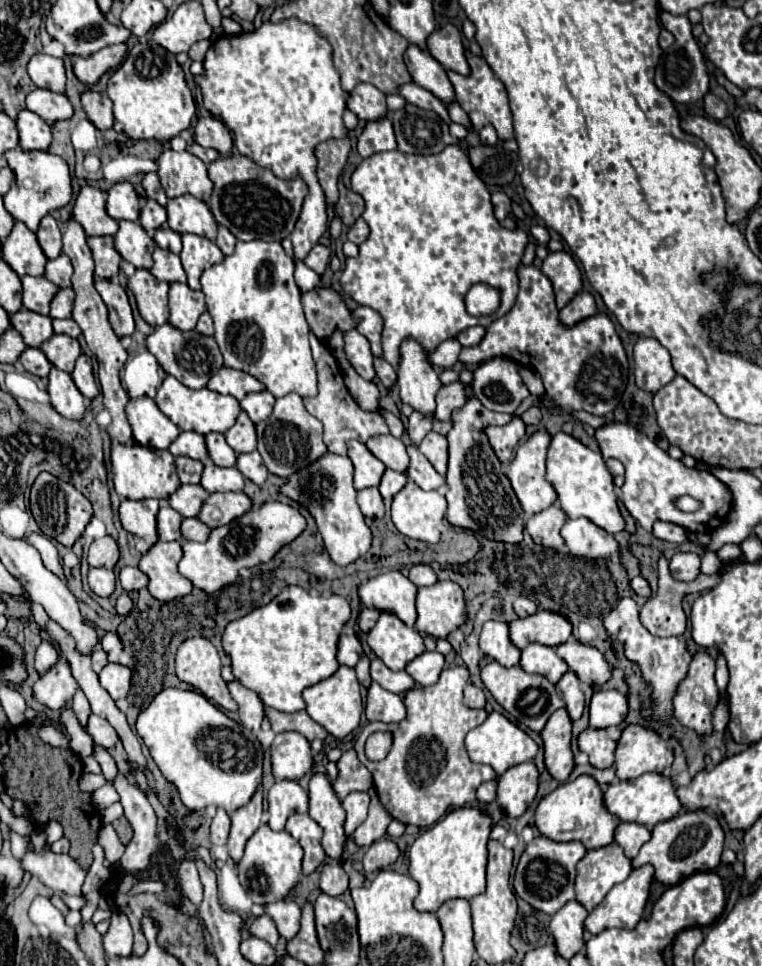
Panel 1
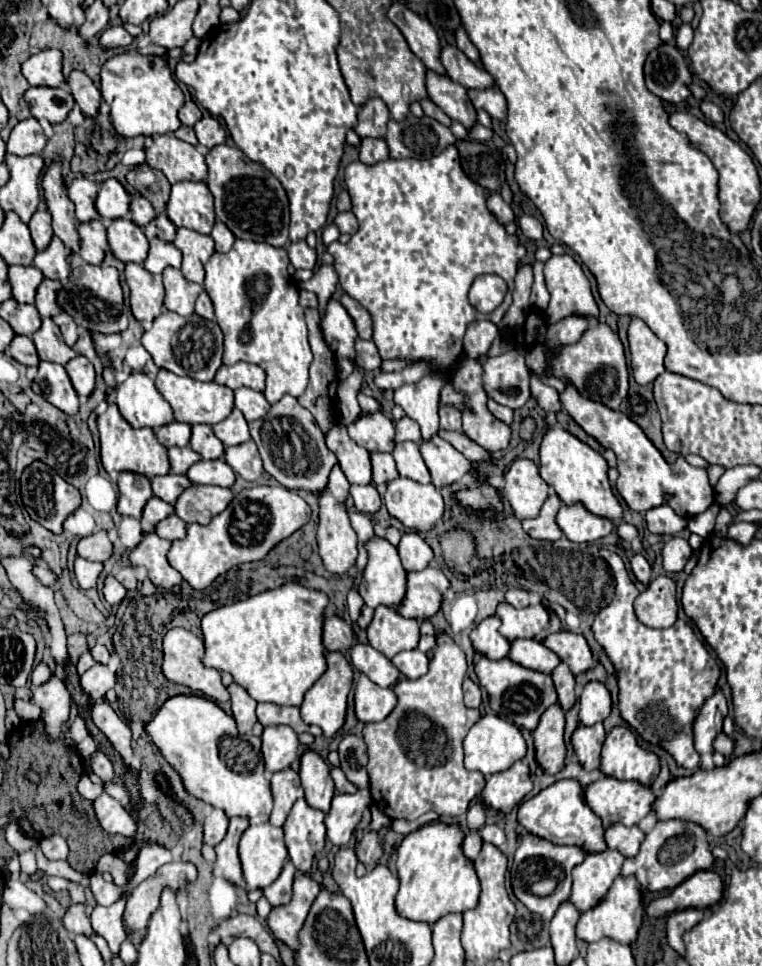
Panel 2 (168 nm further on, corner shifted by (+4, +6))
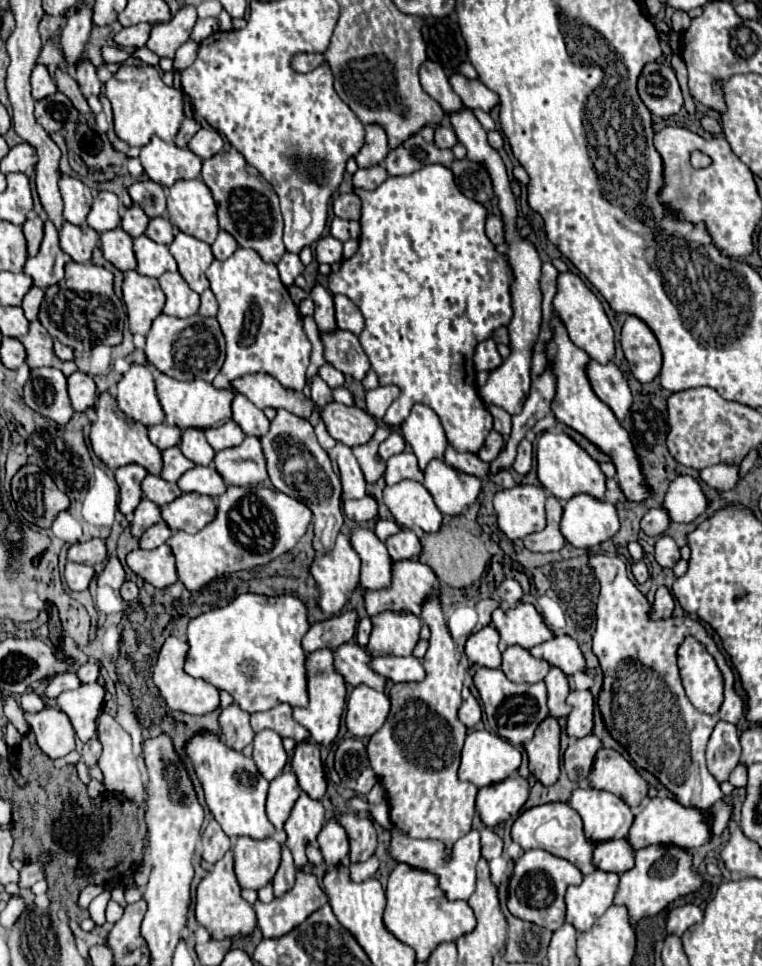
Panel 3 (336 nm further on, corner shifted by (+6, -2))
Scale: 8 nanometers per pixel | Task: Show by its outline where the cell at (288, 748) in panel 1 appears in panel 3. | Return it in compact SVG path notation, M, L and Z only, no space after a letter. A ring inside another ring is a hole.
M267 730L257 732L253 738L253 760L265 780L271 782L275 776L279 776L287 762L287 752L281 744L281 736L275 736L275 732Z

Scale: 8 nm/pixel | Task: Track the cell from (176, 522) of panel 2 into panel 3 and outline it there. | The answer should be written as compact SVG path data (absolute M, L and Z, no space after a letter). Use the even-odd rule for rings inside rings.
M159 522L159 524L151 526L149 530L145 530L145 534L139 538L139 548L143 548L143 550L159 548L161 544L165 544L165 540L167 540L171 534L173 534L173 532L167 528L167 524Z

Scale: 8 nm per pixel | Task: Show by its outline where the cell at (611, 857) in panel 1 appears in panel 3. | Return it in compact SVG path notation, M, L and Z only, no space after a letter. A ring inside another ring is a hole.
M599 872L585 876L579 886L567 888L565 908L567 922L577 932L589 930L599 916L613 904L613 896L619 886L619 876L611 872Z

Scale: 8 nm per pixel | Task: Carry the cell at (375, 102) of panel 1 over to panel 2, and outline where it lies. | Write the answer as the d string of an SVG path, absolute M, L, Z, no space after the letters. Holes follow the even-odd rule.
M369 98L361 108L359 108L359 118L355 132L361 138L367 136L385 136L385 124L389 120L389 110L385 108L385 102L381 98Z

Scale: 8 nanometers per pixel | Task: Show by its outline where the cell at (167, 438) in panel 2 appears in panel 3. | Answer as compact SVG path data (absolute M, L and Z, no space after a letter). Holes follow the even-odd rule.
M161 422L161 424L149 426L147 430L149 430L149 440L151 440L159 450L165 450L165 448L171 448L171 446L179 446L181 428L175 428L175 426L169 426L169 424Z

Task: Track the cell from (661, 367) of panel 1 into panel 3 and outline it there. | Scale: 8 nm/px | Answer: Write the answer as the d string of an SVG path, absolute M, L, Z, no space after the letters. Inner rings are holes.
M627 316L621 332L621 348L639 382L651 382L661 370L661 350L651 328L637 316Z

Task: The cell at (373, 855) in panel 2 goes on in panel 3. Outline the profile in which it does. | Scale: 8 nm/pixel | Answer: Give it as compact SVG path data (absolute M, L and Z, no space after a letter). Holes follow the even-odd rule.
M353 812L337 816L339 824L345 828L351 844L351 862L365 862L373 856L377 848L377 832L369 818L359 818Z

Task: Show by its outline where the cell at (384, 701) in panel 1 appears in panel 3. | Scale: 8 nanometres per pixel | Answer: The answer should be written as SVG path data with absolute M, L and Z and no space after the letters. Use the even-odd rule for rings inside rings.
M357 686L349 694L345 724L357 738L373 736L389 714L389 698L369 686Z

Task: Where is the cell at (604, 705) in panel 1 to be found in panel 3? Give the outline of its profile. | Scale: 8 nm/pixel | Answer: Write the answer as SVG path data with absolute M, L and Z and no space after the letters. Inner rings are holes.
M589 690L569 692L567 704L571 706L571 714L567 716L567 736L583 738L593 728L593 696Z

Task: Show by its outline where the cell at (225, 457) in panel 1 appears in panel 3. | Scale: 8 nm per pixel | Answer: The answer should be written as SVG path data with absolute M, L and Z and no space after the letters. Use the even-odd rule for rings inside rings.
M187 428L181 436L181 452L195 464L209 466L215 458L215 450L205 440L203 430L199 428Z

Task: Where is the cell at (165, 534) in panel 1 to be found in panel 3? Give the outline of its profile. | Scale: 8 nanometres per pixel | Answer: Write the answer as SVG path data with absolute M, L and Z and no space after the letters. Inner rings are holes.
M143 498L143 500L139 502L139 506L135 508L135 516L133 516L133 522L131 522L131 534L133 534L135 538L139 538L149 526L157 524L157 522L161 520L159 512L161 512L161 510L159 510L159 506L157 506L155 502Z

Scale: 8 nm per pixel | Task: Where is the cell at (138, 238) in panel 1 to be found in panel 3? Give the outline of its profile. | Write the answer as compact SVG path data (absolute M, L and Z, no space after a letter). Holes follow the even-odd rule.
M121 228L101 234L101 252L103 258L121 272L135 270L137 266L133 254L133 238L127 236L127 232L123 232Z

